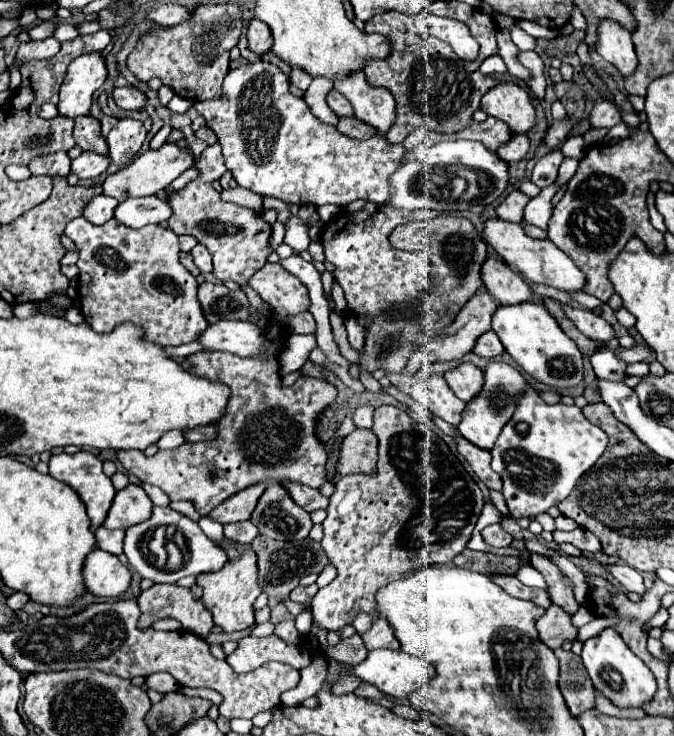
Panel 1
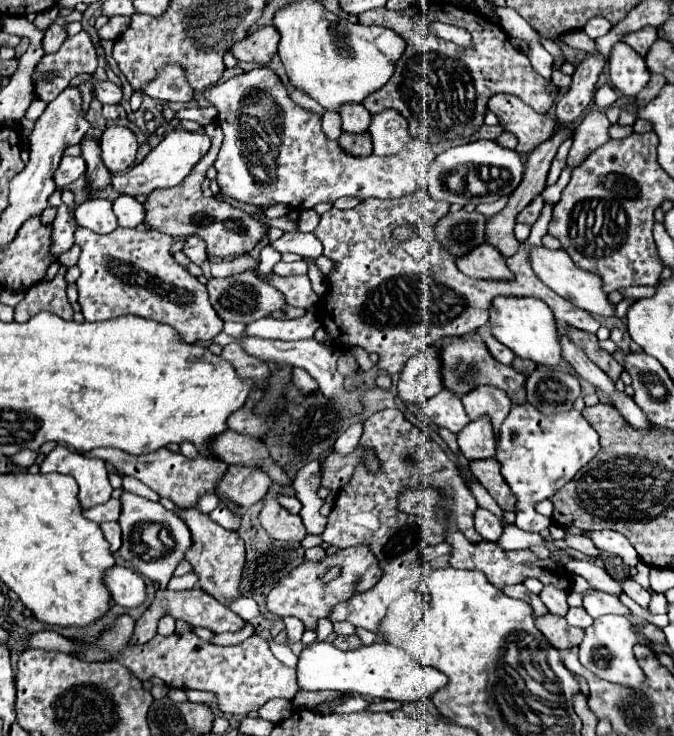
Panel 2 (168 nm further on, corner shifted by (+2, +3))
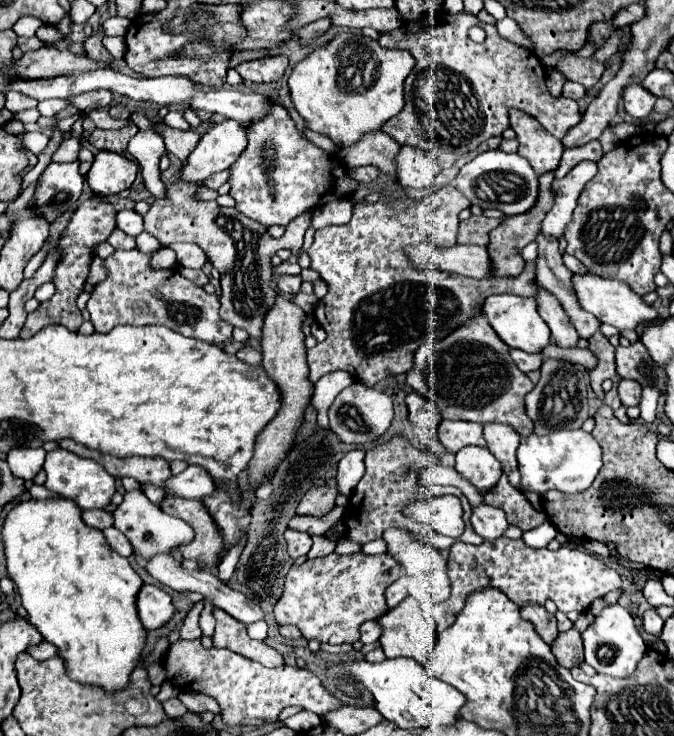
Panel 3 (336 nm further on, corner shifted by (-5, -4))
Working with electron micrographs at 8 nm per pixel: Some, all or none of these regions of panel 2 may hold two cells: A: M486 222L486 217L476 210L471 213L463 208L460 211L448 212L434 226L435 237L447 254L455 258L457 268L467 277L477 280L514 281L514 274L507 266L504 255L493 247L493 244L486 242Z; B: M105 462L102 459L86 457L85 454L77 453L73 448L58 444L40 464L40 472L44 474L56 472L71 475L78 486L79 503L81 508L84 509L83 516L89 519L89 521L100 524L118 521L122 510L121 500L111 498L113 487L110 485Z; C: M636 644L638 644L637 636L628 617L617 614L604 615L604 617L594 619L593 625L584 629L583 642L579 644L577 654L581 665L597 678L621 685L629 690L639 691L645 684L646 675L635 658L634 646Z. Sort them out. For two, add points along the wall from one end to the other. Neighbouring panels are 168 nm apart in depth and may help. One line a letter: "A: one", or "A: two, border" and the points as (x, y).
A: two, border (485, 242), (470, 250), (456, 260)
B: two, border (111, 499), (97, 504), (84, 510)
C: one

